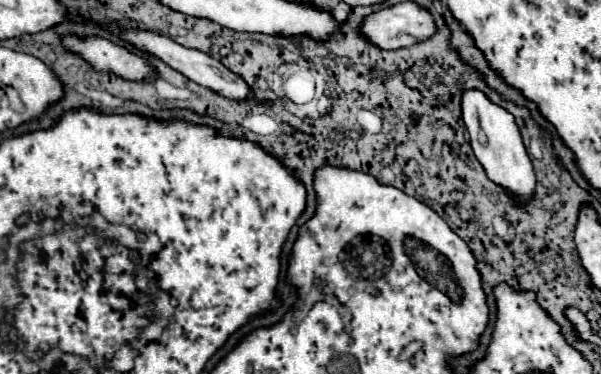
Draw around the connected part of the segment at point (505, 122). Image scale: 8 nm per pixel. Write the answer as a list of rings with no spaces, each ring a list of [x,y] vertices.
[[[466,90],[462,96],[462,116],[466,130],[470,134],[470,146],[486,170],[486,176],[504,188],[504,192],[518,204],[526,206],[536,188],[536,176],[532,170],[532,162],[526,154],[526,148],[522,144],[518,126],[514,122],[514,116],[508,114],[504,108],[492,104],[482,92],[478,90]]]

